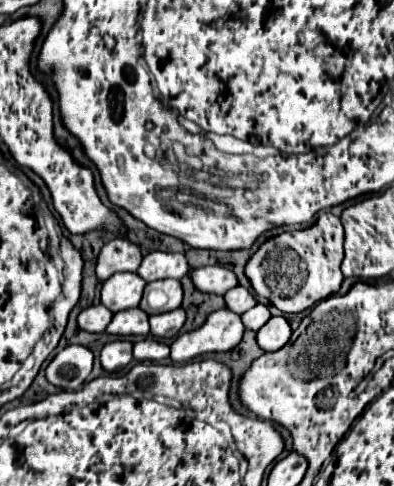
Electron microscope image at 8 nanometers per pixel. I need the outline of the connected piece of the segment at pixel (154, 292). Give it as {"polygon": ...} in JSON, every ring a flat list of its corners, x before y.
{"polygon":[[157,280,145,286,139,307,148,315,175,310,181,306,183,290,179,280]]}

